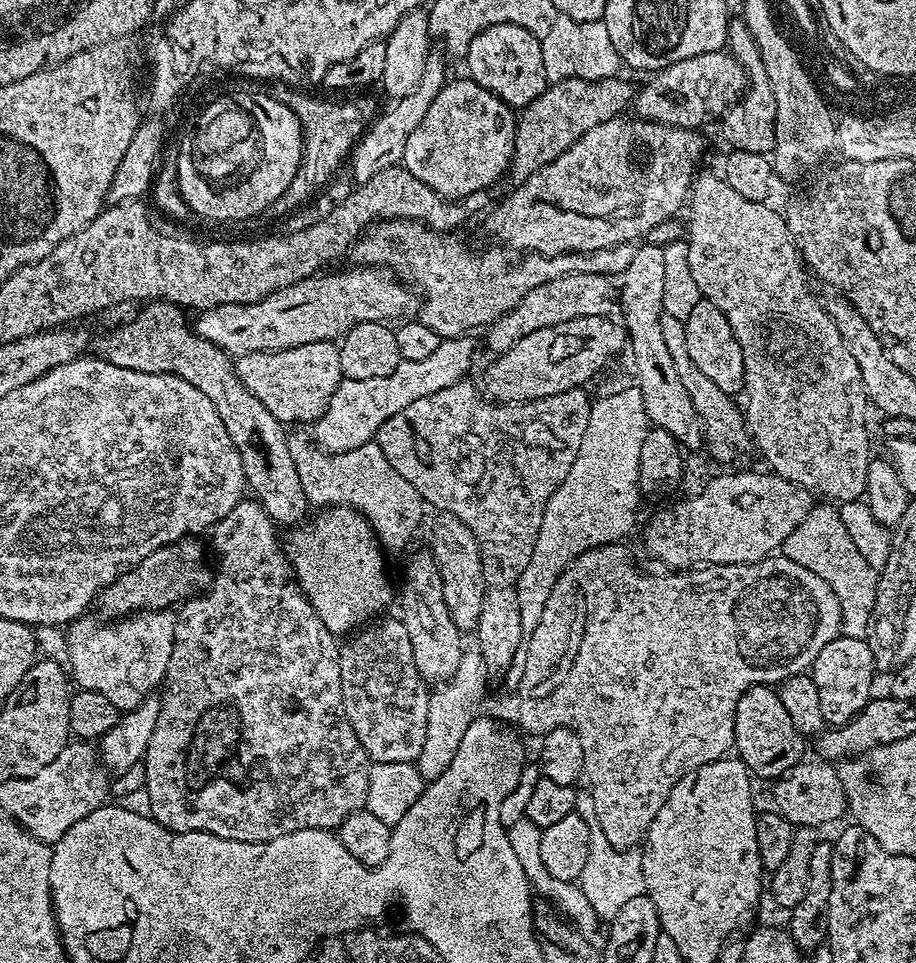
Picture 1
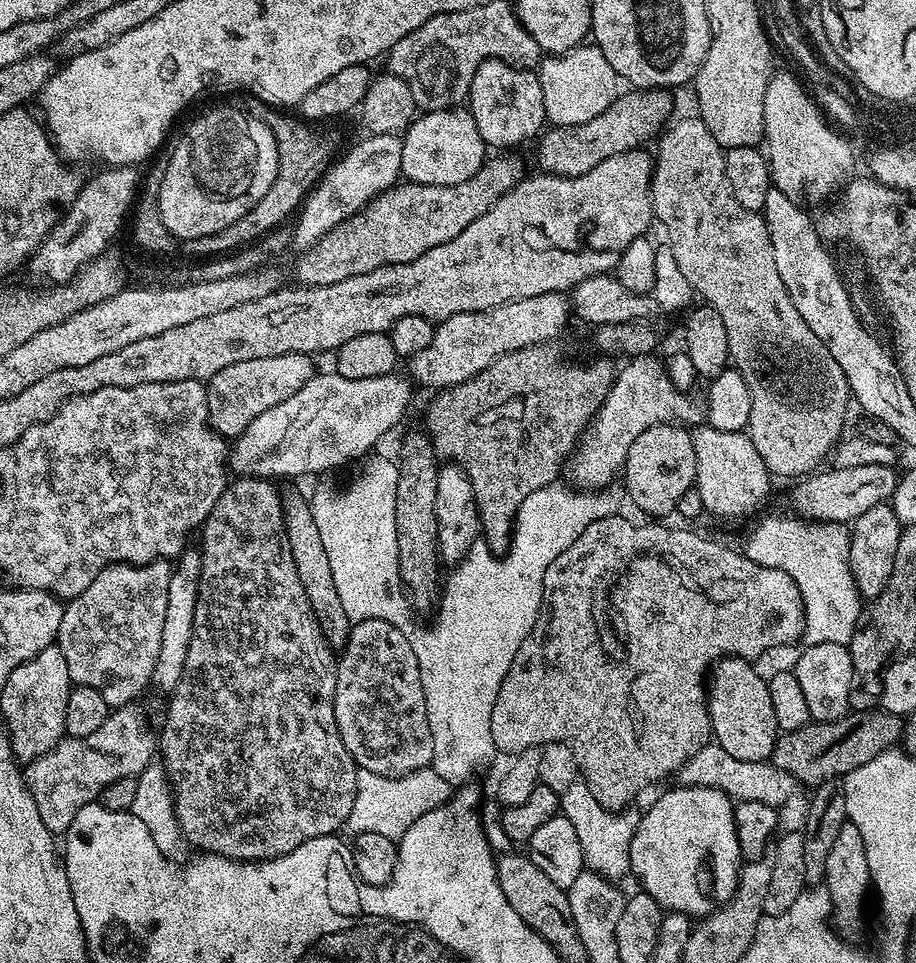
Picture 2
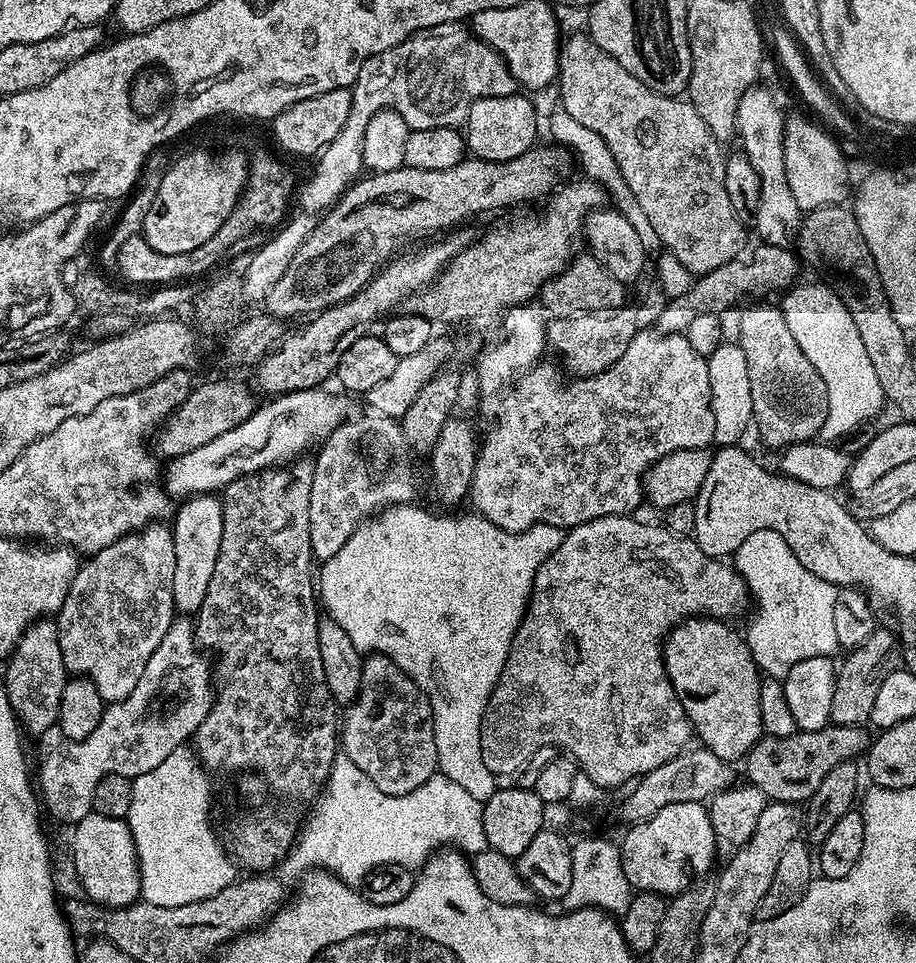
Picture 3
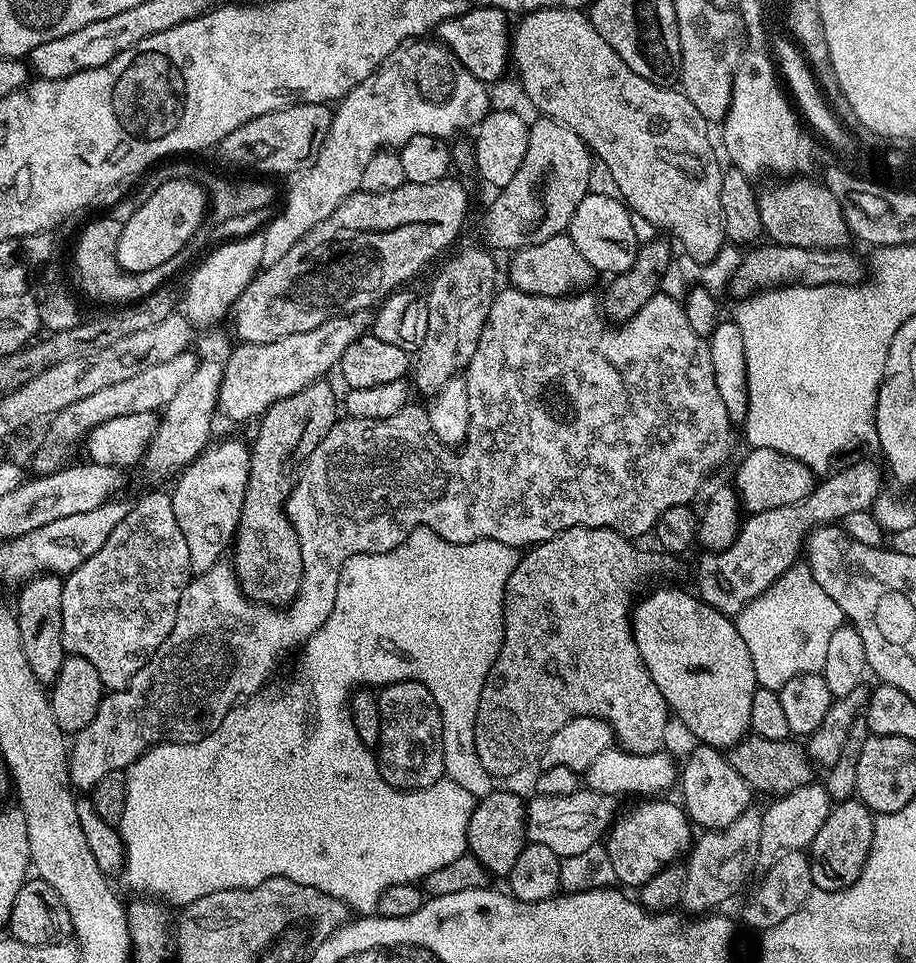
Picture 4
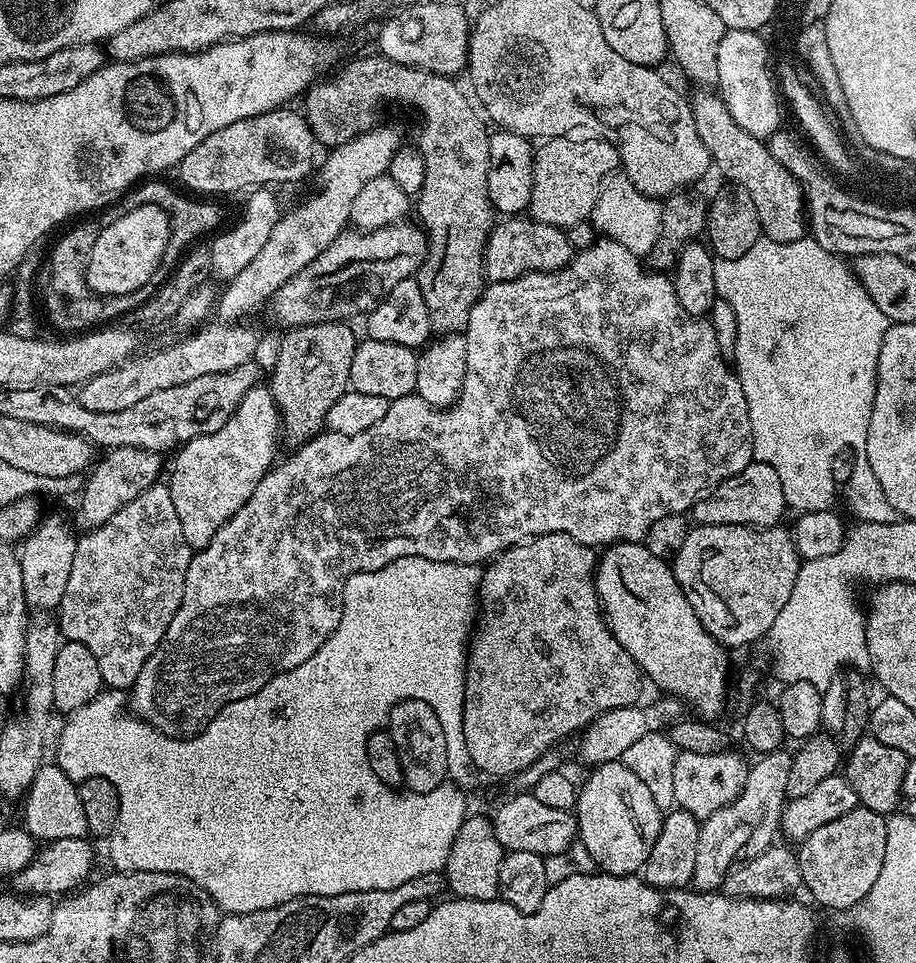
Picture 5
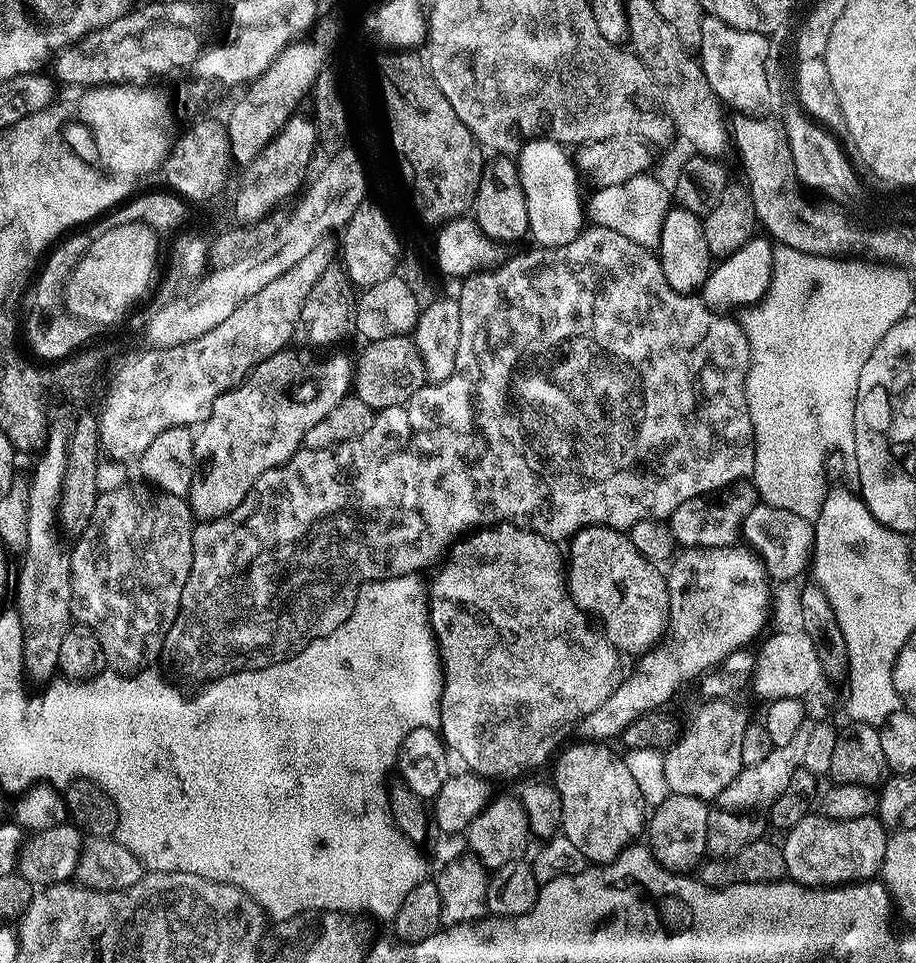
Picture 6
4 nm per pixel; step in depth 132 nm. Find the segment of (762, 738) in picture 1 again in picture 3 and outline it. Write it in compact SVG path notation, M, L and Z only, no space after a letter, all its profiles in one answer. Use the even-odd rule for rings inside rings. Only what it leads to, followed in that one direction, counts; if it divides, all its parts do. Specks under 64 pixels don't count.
M692 616L675 625L664 642L664 665L674 690L686 710L692 724L695 739L709 752L729 762L743 761L750 749L764 736L762 710L758 702L758 690L762 679L747 639L731 628L731 623L715 616Z

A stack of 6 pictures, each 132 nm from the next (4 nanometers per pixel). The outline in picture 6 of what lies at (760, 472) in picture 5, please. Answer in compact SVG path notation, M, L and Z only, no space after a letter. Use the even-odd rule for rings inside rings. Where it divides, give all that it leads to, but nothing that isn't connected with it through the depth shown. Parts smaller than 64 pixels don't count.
M737 482L728 488L721 488L715 494L690 498L690 502L682 502L678 510L668 517L667 522L674 534L677 545L685 548L731 548L741 539L744 522L758 503L756 487L752 482Z

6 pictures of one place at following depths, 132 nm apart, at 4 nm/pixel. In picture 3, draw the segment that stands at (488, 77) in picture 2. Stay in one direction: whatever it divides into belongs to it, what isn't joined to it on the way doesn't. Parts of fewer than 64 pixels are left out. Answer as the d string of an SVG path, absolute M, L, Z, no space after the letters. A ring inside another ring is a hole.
M524 94L515 96L491 96L475 100L468 107L466 121L466 148L477 160L490 162L506 162L510 158L518 158L518 154L526 154L537 143L536 140L536 108Z

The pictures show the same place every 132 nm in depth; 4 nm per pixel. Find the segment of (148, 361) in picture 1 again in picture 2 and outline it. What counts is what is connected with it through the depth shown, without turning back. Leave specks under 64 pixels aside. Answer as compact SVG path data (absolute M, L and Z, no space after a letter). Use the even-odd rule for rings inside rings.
M288 495L283 497L282 503L286 538L290 542L290 554L298 569L298 578L302 578L302 590L306 590L306 598L310 598L310 610L314 610L314 618L318 618L318 626L326 642L333 650L340 650L346 644L354 622L346 614L342 598L338 598L330 557L326 555L326 546L322 546L322 534L318 534L318 522L314 522L311 503L305 497L303 500L300 496Z

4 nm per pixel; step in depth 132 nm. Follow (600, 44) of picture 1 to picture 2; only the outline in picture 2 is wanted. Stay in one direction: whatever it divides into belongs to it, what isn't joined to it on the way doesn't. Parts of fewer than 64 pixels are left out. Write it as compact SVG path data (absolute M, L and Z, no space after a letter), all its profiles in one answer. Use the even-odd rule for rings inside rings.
M588 42L571 48L569 52L545 55L538 65L538 75L542 86L544 118L552 126L565 128L590 122L590 118L598 118L602 110L609 108L618 95L618 77L614 66L606 62L606 54L602 54L600 48Z

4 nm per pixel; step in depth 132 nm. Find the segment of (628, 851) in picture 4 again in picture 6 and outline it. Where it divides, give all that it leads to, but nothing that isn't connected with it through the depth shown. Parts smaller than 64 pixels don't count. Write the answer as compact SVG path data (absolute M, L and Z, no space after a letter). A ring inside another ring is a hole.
M580 742L578 746L568 751L556 766L554 783L558 794L562 798L562 835L570 838L578 850L588 859L589 865L599 866L611 864L618 859L621 852L633 842L645 835L646 805L638 785L630 770L626 770L626 762L619 755L611 752L609 745L604 742Z

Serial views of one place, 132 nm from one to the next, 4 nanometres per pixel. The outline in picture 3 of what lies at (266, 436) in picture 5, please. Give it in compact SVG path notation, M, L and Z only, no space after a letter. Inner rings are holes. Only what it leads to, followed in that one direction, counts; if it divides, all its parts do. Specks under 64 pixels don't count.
M216 494L190 496L181 504L184 505L175 509L170 524L174 538L174 602L177 613L195 614L206 598L210 578L214 578L214 565L218 562L222 546L224 506L221 497Z

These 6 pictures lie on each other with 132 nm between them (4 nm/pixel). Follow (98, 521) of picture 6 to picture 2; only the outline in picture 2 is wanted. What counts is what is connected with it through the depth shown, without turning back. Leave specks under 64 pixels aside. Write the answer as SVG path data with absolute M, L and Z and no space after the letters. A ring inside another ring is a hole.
M167 559L152 560L149 564L111 564L109 568L100 571L98 578L94 578L94 582L90 582L90 586L86 586L86 590L82 590L82 594L78 594L73 600L64 604L62 626L58 626L56 639L58 647L60 647L62 654L66 658L66 666L70 670L72 683L73 685L85 684L94 690L98 690L98 694L102 694L102 698L106 698L109 709L115 710L131 705L135 701L132 699L144 687L149 687L152 684L154 666L158 662L158 650L162 650L162 622L166 622L166 590L170 586L172 570L173 565Z

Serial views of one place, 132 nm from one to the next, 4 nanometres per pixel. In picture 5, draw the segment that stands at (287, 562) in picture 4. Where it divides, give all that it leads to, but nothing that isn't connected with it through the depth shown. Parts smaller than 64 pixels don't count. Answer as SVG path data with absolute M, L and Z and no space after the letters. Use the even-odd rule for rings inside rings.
M327 320L326 322L318 322L317 324L303 324L297 328L287 329L283 333L284 337L280 340L280 349L276 352L276 365L272 368L272 381L270 381L270 387L272 390L272 397L274 402L278 406L280 411L280 422L282 425L282 440L289 444L289 449L295 450L300 447L301 444L312 439L314 436L320 435L324 428L324 419L326 414L330 414L330 406L334 406L334 402L338 402L338 398L342 398L344 392L349 391L350 388L350 365L354 363L354 350L358 343L358 336L352 333L353 325L348 322L341 322L338 320Z

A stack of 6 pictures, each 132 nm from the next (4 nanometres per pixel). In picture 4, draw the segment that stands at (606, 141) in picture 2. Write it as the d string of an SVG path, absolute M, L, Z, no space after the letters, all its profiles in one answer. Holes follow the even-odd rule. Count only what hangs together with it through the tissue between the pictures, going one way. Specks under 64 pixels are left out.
M452 179L425 184L406 182L394 190L357 190L347 196L338 210L330 214L330 218L314 226L314 230L305 234L293 248L286 250L282 258L261 267L250 286L242 290L230 313L231 331L235 339L242 344L278 342L278 338L286 338L286 334L322 326L329 316L345 316L371 309L401 286L407 285L404 283L414 279L435 256L443 257L457 243L456 235L464 228L464 219L468 216L468 192Z

